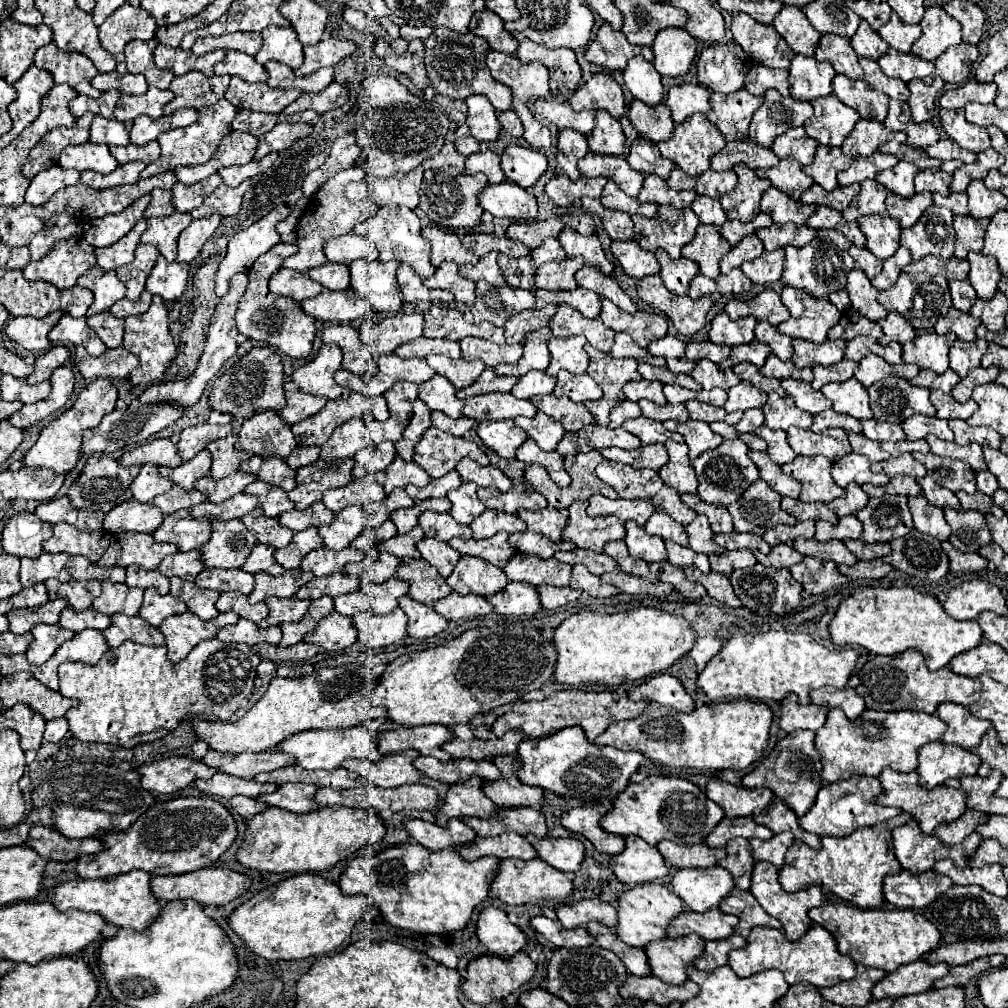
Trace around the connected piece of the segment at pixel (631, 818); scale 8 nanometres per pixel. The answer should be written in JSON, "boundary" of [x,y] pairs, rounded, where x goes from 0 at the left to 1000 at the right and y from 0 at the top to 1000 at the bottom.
{"boundary":[[[645,770],[635,778],[625,778],[621,786],[609,794],[609,802],[597,812],[597,819],[605,827],[635,829],[647,839],[651,839],[655,833],[694,837],[714,817],[716,812],[718,804],[702,794],[690,778],[675,772]]]}

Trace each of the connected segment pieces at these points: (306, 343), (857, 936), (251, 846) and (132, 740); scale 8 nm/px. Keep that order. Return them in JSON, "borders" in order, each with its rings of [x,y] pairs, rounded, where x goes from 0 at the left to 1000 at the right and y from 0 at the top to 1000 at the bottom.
{"borders":[[[[274,242],[274,246],[268,246],[262,254],[258,254],[250,266],[246,268],[246,286],[242,294],[238,296],[236,308],[234,308],[234,323],[236,329],[244,335],[264,339],[282,351],[290,355],[304,355],[310,349],[310,339],[313,333],[313,317],[300,310],[298,301],[288,298],[283,294],[274,294],[266,288],[266,276],[280,264],[280,258],[294,252],[296,244],[290,242]]],[[[819,895],[806,901],[802,909],[829,929],[833,944],[841,946],[851,956],[875,960],[879,964],[887,964],[895,956],[913,952],[919,944],[925,944],[935,931],[931,921],[907,903],[855,903],[847,897]]],[[[268,800],[246,813],[244,831],[234,847],[236,855],[250,863],[260,865],[323,865],[337,853],[345,851],[363,837],[373,837],[383,829],[379,812],[369,804],[359,802],[329,802],[321,800],[308,808],[290,808],[280,802]]],[[[210,633],[210,635],[202,635],[198,637],[183,655],[179,655],[177,659],[169,657],[167,651],[165,651],[165,641],[143,641],[143,639],[137,639],[137,637],[123,637],[119,643],[113,643],[113,645],[107,645],[99,655],[97,659],[93,661],[87,661],[87,659],[79,659],[79,657],[63,657],[60,659],[58,663],[58,671],[60,671],[60,687],[62,690],[65,692],[73,692],[77,694],[75,700],[71,700],[67,706],[65,706],[65,714],[69,718],[69,726],[73,728],[73,732],[77,732],[79,736],[103,736],[103,738],[115,738],[115,740],[123,740],[123,742],[133,742],[135,738],[141,738],[141,736],[151,736],[155,732],[161,732],[165,730],[167,726],[171,726],[177,716],[185,710],[185,708],[202,708],[206,712],[214,712],[214,714],[228,714],[228,710],[238,702],[238,696],[248,690],[250,683],[252,683],[252,675],[254,675],[254,661],[256,661],[258,653],[248,645],[246,639],[240,639],[240,637],[218,637],[216,633]]]]}

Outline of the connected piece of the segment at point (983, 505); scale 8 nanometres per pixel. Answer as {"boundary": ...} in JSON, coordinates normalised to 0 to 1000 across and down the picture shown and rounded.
{"boundary":[[[950,488],[948,492],[950,492],[952,500],[954,500],[954,506],[970,506],[970,508],[974,508],[974,510],[980,510],[980,508],[988,510],[988,508],[990,508],[990,504],[986,502],[984,494],[978,492],[978,490],[974,490],[974,488],[966,488],[966,490]]]}

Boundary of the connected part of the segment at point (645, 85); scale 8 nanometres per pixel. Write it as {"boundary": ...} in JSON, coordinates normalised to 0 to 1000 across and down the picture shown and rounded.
{"boundary":[[[629,56],[627,60],[623,60],[623,65],[617,73],[621,87],[631,99],[641,101],[643,105],[651,105],[657,101],[659,87],[655,81],[655,73],[637,56]]]}

